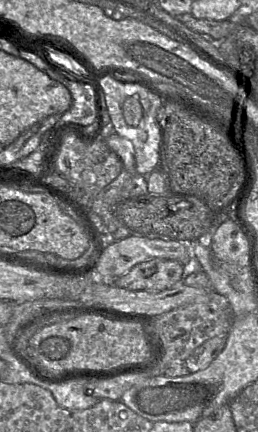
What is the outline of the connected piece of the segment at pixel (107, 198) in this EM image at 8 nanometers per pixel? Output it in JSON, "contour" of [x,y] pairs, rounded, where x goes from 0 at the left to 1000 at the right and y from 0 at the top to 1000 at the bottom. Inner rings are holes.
{"contour":[[[477,391],[461,407],[399,435],[353,465],[353,486],[403,514],[446,556],[473,556],[512,544],[512,535],[446,500],[446,477],[504,458],[570,451],[566,407]]]}

